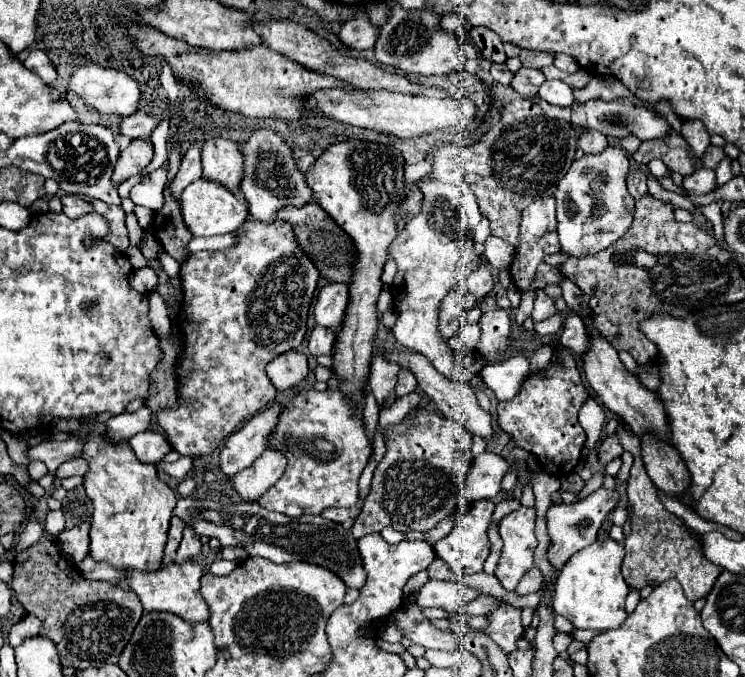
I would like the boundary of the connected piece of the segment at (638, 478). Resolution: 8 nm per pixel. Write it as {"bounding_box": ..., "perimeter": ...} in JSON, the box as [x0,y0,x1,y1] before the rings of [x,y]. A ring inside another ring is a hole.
{"bounding_box":[620,426,722,600],"perimeter":[[[620,426],[620,440],[626,450],[632,452],[634,456],[634,466],[630,470],[630,480],[628,480],[628,520],[622,526],[626,540],[626,556],[622,562],[622,576],[628,582],[630,588],[644,588],[644,586],[658,586],[664,580],[676,578],[688,600],[698,600],[704,598],[716,578],[722,574],[720,566],[714,566],[704,558],[704,550],[700,546],[698,536],[694,534],[692,528],[688,528],[682,518],[676,514],[668,512],[658,496],[658,488],[652,484],[644,470],[644,460],[640,458],[640,438],[638,436],[628,436],[624,428]]]}

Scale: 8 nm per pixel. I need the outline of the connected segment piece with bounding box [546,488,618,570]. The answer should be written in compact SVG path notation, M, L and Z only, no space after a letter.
M600 488L592 492L588 498L576 502L576 504L552 504L546 512L546 526L550 536L550 564L554 570L562 570L562 566L580 550L596 542L596 532L606 520L608 512L616 506L618 492L610 492L606 488Z

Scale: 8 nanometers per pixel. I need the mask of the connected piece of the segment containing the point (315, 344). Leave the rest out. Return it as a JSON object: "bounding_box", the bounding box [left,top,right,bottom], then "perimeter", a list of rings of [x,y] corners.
{"bounding_box":[308,326,336,356],"perimeter":[[[316,326],[308,338],[308,350],[312,356],[334,356],[334,340],[336,334],[332,330]]]}

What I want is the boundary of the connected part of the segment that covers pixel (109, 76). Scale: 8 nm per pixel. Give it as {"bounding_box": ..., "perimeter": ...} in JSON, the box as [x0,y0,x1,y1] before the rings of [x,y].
{"bounding_box":[68,64,142,118],"perimeter":[[[96,64],[78,66],[76,72],[70,78],[68,90],[78,94],[84,100],[86,106],[98,110],[100,114],[120,116],[120,118],[134,114],[138,110],[138,104],[140,104],[140,98],[142,98],[140,84],[132,76],[128,76],[122,70],[110,70],[110,68],[102,68],[102,66],[96,66]]]}

